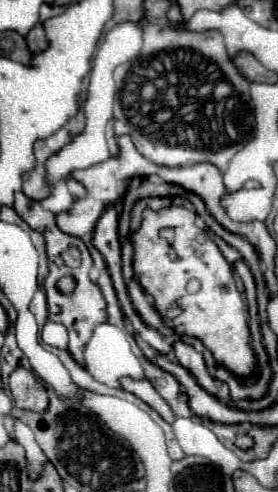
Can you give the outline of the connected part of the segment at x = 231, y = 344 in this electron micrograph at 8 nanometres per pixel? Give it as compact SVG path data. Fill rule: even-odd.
M170 206L162 212L154 212L154 210L146 208L142 214L142 226L132 236L132 244L134 244L134 274L138 276L138 282L142 284L142 288L154 298L156 310L162 316L166 316L166 312L172 304L180 304L180 310L182 310L180 324L172 324L172 328L178 334L188 334L188 336L202 340L202 344L214 354L216 362L220 366L224 366L226 370L230 370L234 376L250 376L254 372L256 358L250 348L248 310L244 310L244 300L242 300L240 292L236 290L230 264L226 262L226 258L222 256L218 246L206 236L206 232L196 226L196 214L188 212L186 208L178 208L178 206ZM162 228L174 228L172 242L168 242L166 238L160 236ZM190 278L198 278L198 282L200 282L200 288L196 292L188 290Z

